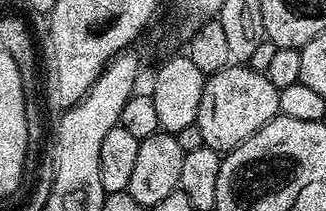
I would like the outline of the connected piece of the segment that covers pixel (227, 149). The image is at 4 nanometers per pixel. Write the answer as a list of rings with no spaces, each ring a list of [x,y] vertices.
[[[231,63],[225,69],[209,74],[204,83],[204,95],[200,95],[200,111],[197,124],[200,127],[202,144],[220,154],[231,153],[244,143],[260,127],[273,117],[279,116],[278,91],[265,72],[258,73],[246,63]]]

